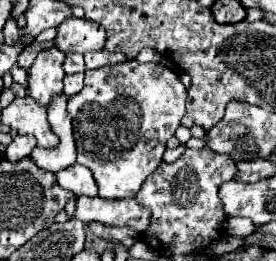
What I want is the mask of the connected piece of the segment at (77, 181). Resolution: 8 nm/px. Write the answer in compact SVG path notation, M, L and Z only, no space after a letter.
M76 163L68 169L62 169L56 173L58 177L58 183L60 187L72 191L76 197L80 195L88 195L88 197L94 197L98 193L98 185L90 173L90 169L86 169L84 165Z

